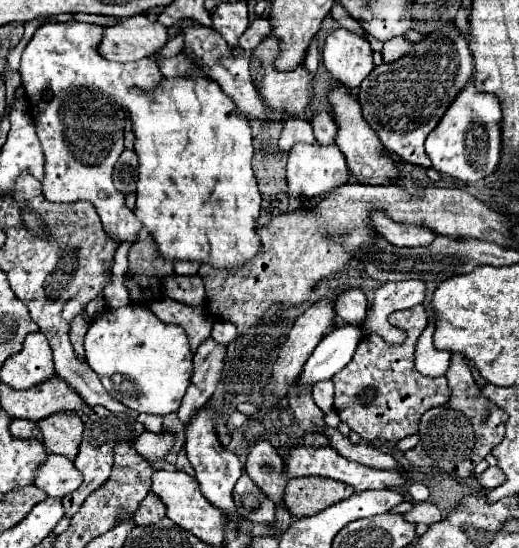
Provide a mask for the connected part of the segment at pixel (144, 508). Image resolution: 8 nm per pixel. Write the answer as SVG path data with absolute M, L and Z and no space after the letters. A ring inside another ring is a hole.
M150 493L150 495L146 495L146 499L140 503L138 511L134 513L134 523L136 525L158 523L164 515L166 515L166 507L164 507L162 499L158 499L158 495Z

